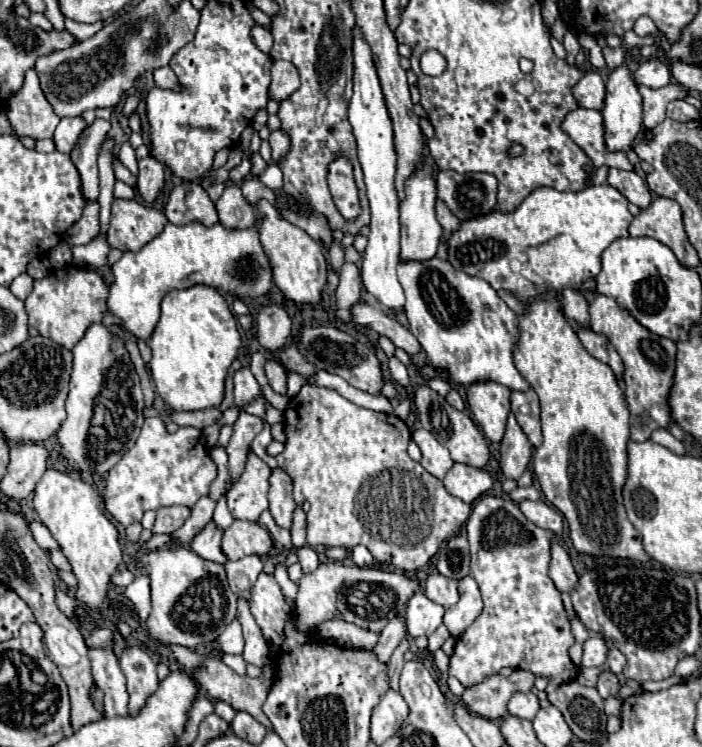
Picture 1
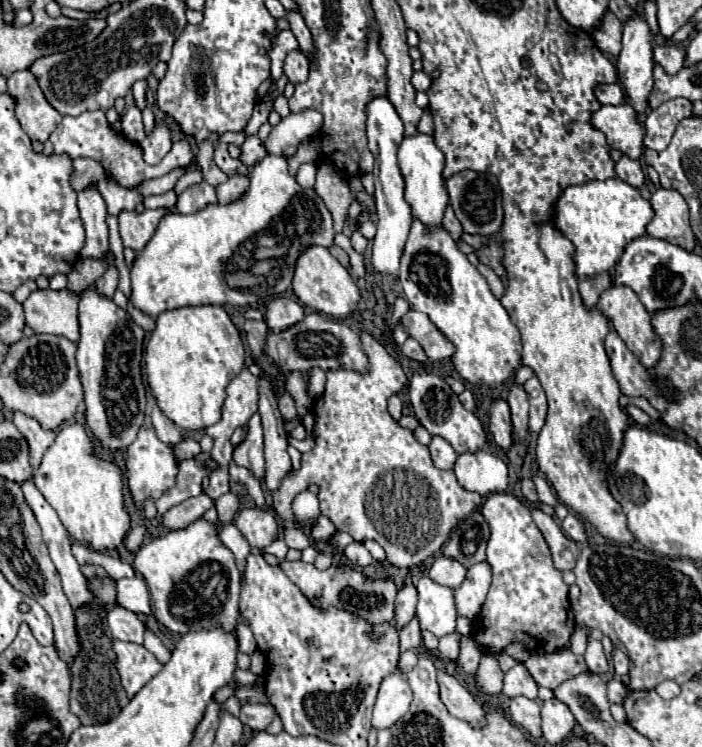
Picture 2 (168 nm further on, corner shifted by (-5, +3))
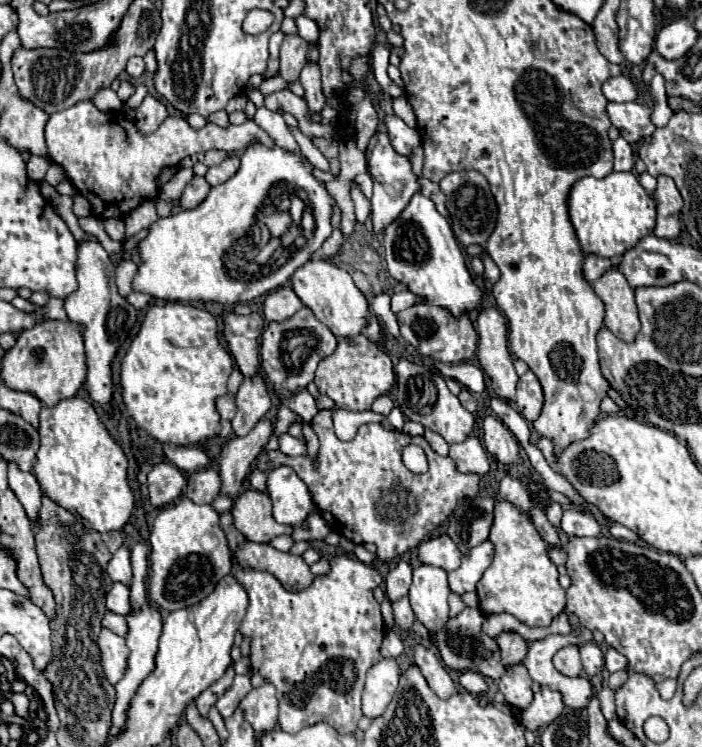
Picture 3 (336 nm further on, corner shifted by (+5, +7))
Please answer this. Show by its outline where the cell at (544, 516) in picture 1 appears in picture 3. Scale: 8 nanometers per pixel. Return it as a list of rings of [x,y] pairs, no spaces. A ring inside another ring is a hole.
[[[567,509],[563,513],[561,529],[571,537],[601,537],[603,527],[587,513],[579,513],[575,509]]]

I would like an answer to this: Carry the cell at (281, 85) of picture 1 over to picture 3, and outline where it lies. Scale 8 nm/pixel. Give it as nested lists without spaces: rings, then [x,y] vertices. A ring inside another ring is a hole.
[[[297,33],[295,35],[285,35],[285,39],[281,43],[279,75],[283,79],[287,79],[289,83],[297,81],[299,73],[301,73],[301,67],[305,65],[307,53],[309,53],[309,43],[303,37],[299,37]]]

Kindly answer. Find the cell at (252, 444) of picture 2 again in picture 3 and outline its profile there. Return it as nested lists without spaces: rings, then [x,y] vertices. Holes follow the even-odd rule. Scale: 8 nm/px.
[[[261,373],[253,377],[243,377],[243,383],[237,393],[237,415],[233,417],[235,435],[247,435],[253,425],[265,417],[271,409],[271,397],[267,391],[267,383]]]

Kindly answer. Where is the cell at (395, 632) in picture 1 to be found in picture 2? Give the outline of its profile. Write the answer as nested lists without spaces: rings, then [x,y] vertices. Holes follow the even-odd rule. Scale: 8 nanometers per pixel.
[[[405,585],[397,593],[395,601],[395,629],[401,631],[413,617],[415,617],[415,605],[417,605],[417,589],[413,585]]]

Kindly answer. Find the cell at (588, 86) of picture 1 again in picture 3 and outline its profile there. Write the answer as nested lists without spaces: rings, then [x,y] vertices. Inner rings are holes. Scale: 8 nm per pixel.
[[[619,75],[619,77],[611,77],[609,81],[605,81],[603,85],[603,93],[609,101],[635,101],[639,91],[637,91],[637,85],[631,81],[631,77],[625,77],[625,75]]]

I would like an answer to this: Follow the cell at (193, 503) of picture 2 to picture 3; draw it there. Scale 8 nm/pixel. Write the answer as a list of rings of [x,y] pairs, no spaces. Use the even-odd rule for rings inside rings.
[[[215,467],[199,469],[199,473],[189,475],[189,483],[185,489],[185,497],[195,503],[211,503],[221,491],[221,477]]]

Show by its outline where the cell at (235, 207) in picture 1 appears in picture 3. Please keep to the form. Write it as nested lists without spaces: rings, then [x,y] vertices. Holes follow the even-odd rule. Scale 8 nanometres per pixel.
[[[229,155],[223,163],[219,163],[215,167],[209,167],[205,179],[207,179],[207,183],[211,187],[215,187],[215,185],[225,183],[229,177],[233,177],[237,169],[239,169],[239,157],[237,155]]]

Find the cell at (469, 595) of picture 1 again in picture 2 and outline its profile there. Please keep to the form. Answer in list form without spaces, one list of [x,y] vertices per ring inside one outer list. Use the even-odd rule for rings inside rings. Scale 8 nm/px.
[[[477,563],[467,571],[465,581],[461,583],[461,587],[455,591],[455,605],[457,605],[457,615],[459,617],[467,617],[467,619],[475,619],[481,611],[481,605],[487,597],[491,585],[491,569],[489,563]]]

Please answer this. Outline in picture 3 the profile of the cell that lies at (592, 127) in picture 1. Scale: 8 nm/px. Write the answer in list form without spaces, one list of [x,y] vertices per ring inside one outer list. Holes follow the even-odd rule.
[[[609,103],[607,113],[611,123],[619,129],[621,137],[629,143],[637,143],[649,135],[653,135],[655,125],[651,121],[651,107],[643,103]]]

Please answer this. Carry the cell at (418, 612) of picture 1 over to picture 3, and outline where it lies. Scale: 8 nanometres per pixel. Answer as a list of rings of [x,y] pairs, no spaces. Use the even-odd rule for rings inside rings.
[[[419,565],[413,571],[413,583],[409,589],[409,601],[417,619],[429,629],[437,631],[445,627],[449,619],[449,595],[447,573],[441,567]]]

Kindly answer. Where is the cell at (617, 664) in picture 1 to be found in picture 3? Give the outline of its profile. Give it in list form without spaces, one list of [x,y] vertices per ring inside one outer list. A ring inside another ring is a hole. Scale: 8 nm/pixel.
[[[609,649],[607,655],[605,655],[605,667],[609,669],[609,673],[615,673],[615,671],[621,671],[627,667],[627,659],[625,655],[617,653],[615,649]]]

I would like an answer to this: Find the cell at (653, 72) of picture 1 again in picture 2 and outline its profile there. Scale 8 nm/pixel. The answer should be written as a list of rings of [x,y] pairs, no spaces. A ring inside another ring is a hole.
[[[659,45],[655,47],[655,63],[661,65],[669,75],[675,75],[685,67],[685,49],[677,45]]]

